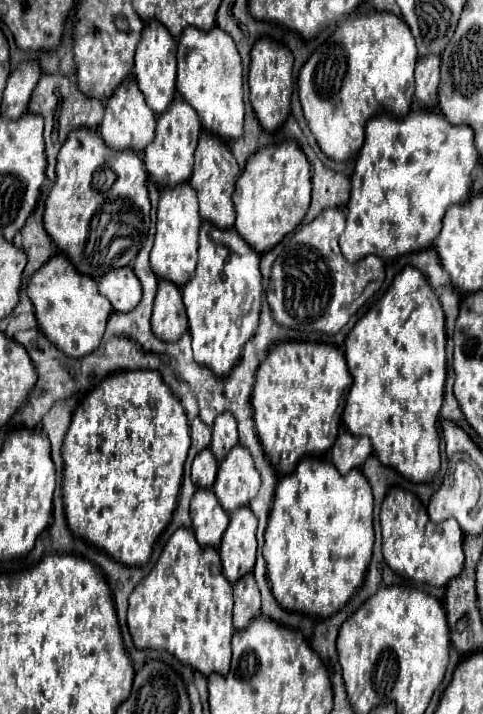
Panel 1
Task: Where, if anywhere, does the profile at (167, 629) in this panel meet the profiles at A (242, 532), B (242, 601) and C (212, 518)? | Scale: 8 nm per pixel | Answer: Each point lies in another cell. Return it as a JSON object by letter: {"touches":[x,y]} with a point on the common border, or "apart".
{"A":{"touches":[222,568]},"B":{"touches":[232,607]},"C":{"touches":[199,541]}}

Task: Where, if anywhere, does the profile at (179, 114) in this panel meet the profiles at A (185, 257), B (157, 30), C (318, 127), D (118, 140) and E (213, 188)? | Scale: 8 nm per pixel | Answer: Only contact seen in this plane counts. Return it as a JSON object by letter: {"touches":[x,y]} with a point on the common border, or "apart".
{"A":{"touches":[175,185]},"B":{"touches":[167,105]},"C":"apart","D":{"touches":[154,135]},"E":{"touches":[193,155]}}

